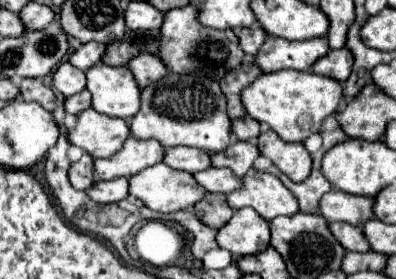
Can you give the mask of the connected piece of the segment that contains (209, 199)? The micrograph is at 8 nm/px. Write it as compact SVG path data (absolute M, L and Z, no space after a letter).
M206 192L204 198L192 206L192 212L214 230L220 230L234 214L232 208L226 204L224 194L212 194L212 192Z

